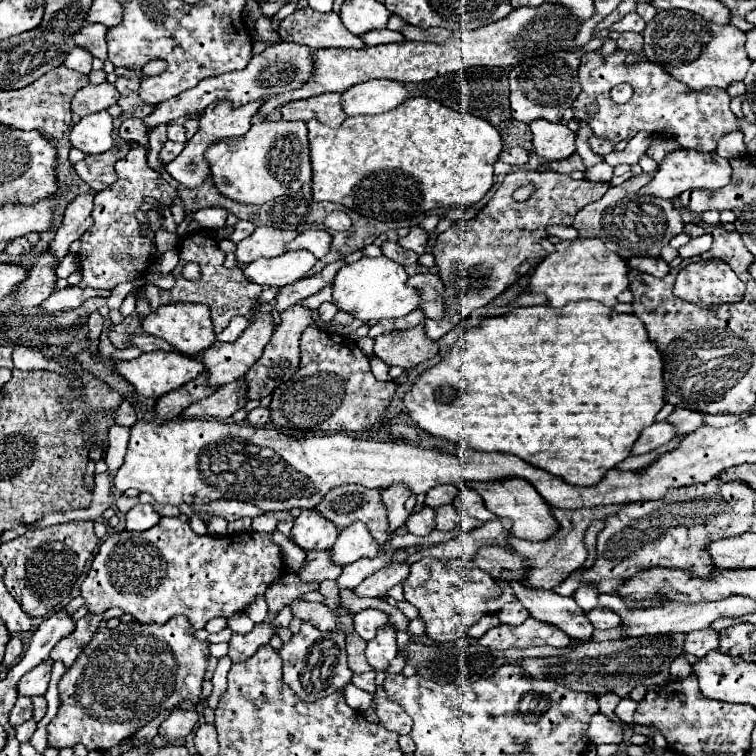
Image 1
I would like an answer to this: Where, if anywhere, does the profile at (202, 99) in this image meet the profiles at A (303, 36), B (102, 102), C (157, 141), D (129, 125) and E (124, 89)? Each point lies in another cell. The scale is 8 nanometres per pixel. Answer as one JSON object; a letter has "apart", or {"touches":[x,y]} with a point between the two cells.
{"A":{"touches":[298,44]},"B":"apart","C":{"touches":[157,126]},"D":{"touches":[144,123]},"E":{"touches":[149,114]}}

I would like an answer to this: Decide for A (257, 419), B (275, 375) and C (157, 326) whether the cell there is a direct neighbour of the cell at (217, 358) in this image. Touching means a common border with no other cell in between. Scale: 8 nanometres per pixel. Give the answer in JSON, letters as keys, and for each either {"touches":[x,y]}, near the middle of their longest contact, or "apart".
{"A":"apart","B":{"touches":[260,355]},"C":{"touches":[208,347]}}

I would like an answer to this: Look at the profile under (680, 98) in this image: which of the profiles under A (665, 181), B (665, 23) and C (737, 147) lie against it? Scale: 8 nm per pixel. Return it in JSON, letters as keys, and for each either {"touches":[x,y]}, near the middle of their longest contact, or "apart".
{"A":{"touches":[698,150]},"B":{"touches":[681,80]},"C":{"touches":[724,135]}}

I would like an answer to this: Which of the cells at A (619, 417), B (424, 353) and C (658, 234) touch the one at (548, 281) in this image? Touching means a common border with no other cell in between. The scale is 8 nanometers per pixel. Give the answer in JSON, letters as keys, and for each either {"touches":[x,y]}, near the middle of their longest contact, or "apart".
{"A":{"touches":[579,300]},"B":"apart","C":{"touches":[605,245]}}

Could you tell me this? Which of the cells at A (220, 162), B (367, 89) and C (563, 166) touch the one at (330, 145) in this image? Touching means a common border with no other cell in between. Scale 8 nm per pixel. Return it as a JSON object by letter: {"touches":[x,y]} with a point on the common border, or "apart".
{"A":{"touches":[309,151]},"B":{"touches":[380,113]},"C":"apart"}

